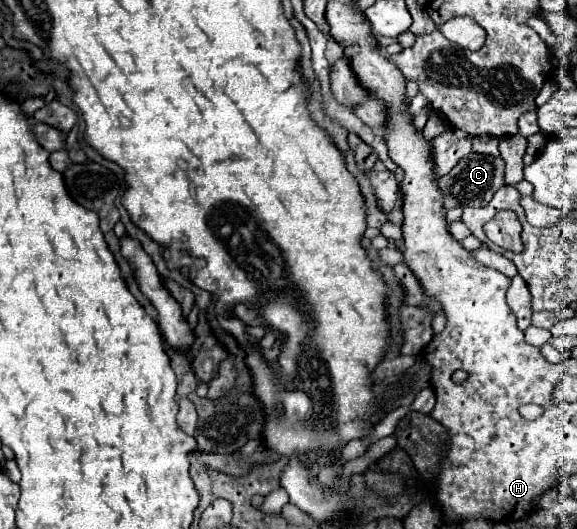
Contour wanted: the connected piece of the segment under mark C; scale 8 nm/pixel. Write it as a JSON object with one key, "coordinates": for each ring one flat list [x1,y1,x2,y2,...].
{"coordinates":[[471,153,449,175,443,175,439,179,439,191,443,195,443,205,445,211,451,207,483,207,491,201,495,191,505,185,505,163,501,157,491,157,491,155,481,155,481,153]]}

